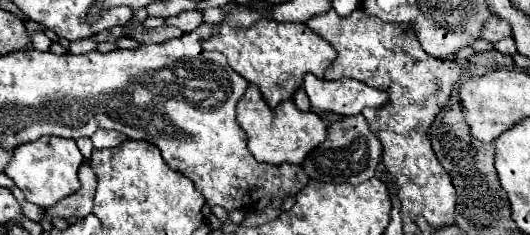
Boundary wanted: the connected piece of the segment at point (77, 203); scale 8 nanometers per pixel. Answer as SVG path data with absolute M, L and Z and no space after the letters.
M80 167L80 189L62 199L56 207L50 207L46 209L46 215L50 219L56 219L56 217L86 217L90 211L92 211L92 195L94 195L94 187L96 187L96 175L92 173L90 167Z

